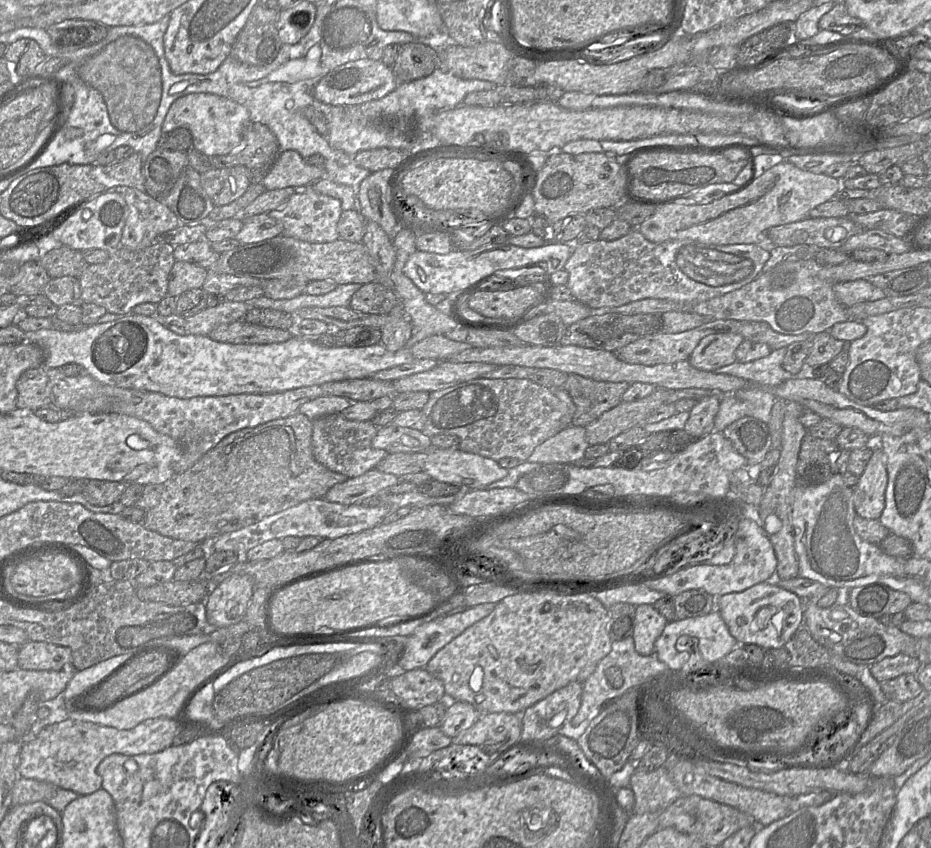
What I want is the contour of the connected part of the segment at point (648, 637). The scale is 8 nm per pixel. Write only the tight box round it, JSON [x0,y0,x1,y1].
[632,605,667,655]

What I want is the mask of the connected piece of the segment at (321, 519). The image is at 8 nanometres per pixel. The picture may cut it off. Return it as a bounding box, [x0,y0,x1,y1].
[210,498,391,560]

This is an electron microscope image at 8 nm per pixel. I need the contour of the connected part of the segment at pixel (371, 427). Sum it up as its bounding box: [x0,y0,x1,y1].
[312,413,388,478]

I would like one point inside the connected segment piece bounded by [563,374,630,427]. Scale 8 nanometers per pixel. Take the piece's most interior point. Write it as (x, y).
(592, 398)

